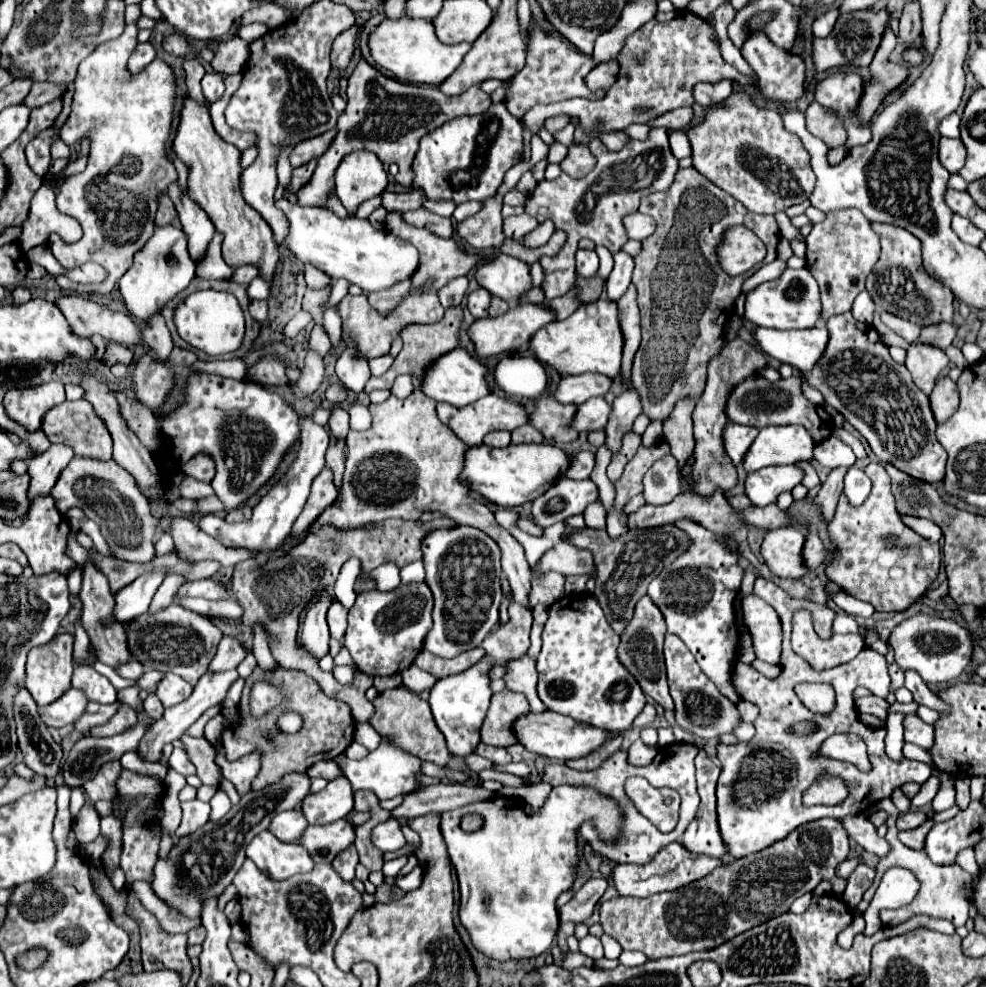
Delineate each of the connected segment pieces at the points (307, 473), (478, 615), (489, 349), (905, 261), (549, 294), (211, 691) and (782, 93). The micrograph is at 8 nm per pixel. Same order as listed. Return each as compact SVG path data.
M311 415L303 417L299 421L301 427L301 443L299 443L299 455L291 467L291 471L273 485L273 489L269 491L269 495L265 495L261 499L261 503L257 503L253 517L249 521L241 521L241 523L225 523L225 519L217 517L217 515L205 515L199 519L199 529L205 531L207 535L213 535L219 543L227 545L227 547L251 547L261 551L265 557L271 557L271 551L289 535L295 519L299 517L307 497L309 497L309 485L313 481L313 477L317 473L321 473L323 465L325 465L325 451L329 447L329 431L321 425L317 425L313 421Z
M469 525L433 529L421 543L427 585L433 593L433 629L425 635L423 647L439 657L455 657L481 645L485 635L499 621L501 603L501 551L483 531Z
M521 303L511 307L505 315L501 317L487 317L487 319L477 319L471 327L469 327L469 337L475 343L477 349L477 357L491 357L491 355L499 355L499 353L517 353L521 349L527 347L527 343L531 341L531 337L535 335L535 331L539 331L543 325L555 321L555 313L545 307L545 305L533 305L533 303Z
M873 225L873 231L881 237L881 257L867 277L867 289L873 293L877 307L905 317L907 321L917 321L923 327L953 321L953 293L925 273L921 265L921 241L907 229L893 225Z
M665 127L651 129L647 141L633 139L617 153L609 151L597 137L591 139L589 149L597 157L597 165L587 177L583 177L581 181L573 181L571 177L561 173L555 181L543 179L527 195L525 201L525 213L535 217L537 223L551 219L555 223L555 229L567 233L567 241L557 257L543 255L539 259L541 267L545 269L543 291L547 299L565 295L573 287L573 281L577 279L575 251L579 239L591 239L595 245L603 245L611 253L617 253L629 241L627 229L621 219L639 209L641 197L655 191L667 191L675 181L677 159L669 149Z
M229 669L229 671L221 671L221 673L205 673L205 677L201 677L201 681L195 685L191 697L187 697L183 703L175 705L173 709L165 709L163 717L153 723L151 731L145 733L145 737L141 739L141 745L139 745L141 755L143 755L147 761L153 761L153 763L155 763L155 761L159 759L161 751L163 751L163 745L165 745L165 743L173 743L175 739L179 739L209 707L221 703L221 701L225 699L225 695L227 695L229 687L233 685L233 681L235 681L237 677L239 677L237 669Z
M759 29L743 43L741 55L749 63L749 67L755 71L755 75L759 79L757 93L767 103L793 103L805 93L805 63L803 63L803 59L773 45L769 41L769 37L765 37L765 33L761 33Z

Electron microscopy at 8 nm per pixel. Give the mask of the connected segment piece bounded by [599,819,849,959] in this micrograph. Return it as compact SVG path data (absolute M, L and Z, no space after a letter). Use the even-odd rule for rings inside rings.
M817 819L789 833L785 841L737 859L709 877L677 891L659 893L649 899L615 897L601 903L601 927L619 941L625 951L643 951L649 959L673 957L691 951L707 951L745 933L773 917L789 911L789 905L803 893L811 893L823 879L841 895L847 881L835 875L835 867L849 855L849 835L839 819Z

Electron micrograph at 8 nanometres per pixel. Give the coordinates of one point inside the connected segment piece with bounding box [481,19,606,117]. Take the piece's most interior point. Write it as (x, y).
(555, 71)

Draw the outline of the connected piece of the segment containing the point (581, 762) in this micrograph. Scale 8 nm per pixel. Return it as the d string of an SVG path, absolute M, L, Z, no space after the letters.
M615 737L613 741L609 741L609 745L605 745L605 749L597 749L597 753L591 753L589 757L581 757L577 761L567 761L567 765L571 769L577 769L577 771L591 771L591 769L597 769L607 757L611 757L617 749L621 747L621 737Z

